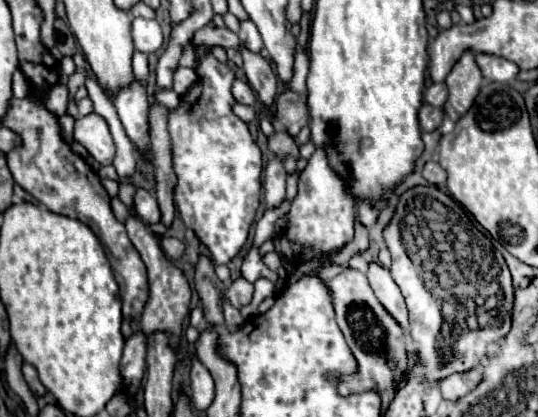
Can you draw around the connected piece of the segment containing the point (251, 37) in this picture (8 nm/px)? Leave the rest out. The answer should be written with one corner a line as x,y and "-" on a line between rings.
242,21
242,23
240,23
238,37
240,37
242,45
244,45
248,51
252,51
252,53
260,53
262,47
264,47
262,35
260,35
258,27
256,27
254,23
250,23
250,21

